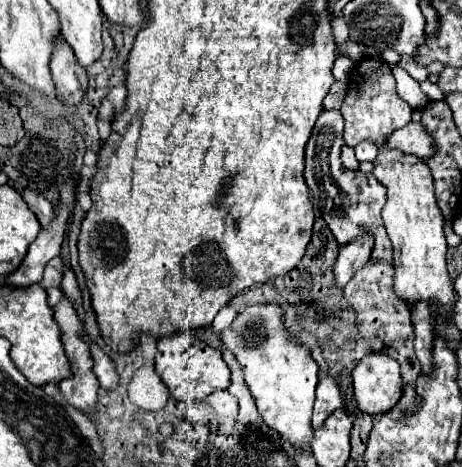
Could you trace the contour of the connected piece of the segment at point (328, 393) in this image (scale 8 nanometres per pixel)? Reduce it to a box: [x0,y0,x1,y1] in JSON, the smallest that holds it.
[313,377,343,427]

